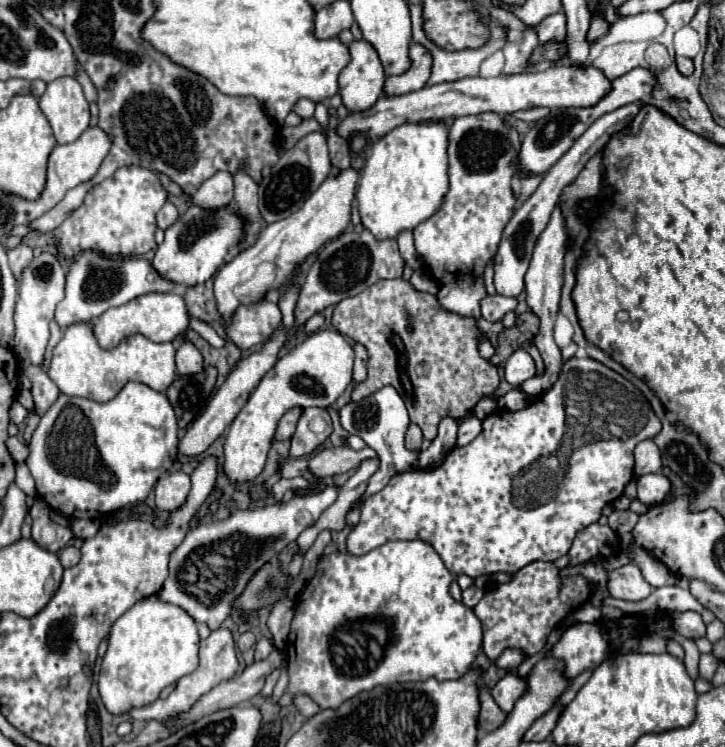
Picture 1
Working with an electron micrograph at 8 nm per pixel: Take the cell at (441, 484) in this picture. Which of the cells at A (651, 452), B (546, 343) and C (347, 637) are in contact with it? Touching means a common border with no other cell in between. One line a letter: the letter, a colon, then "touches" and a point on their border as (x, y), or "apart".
A: touches (633, 452)
B: touches (551, 385)
C: touches (409, 539)

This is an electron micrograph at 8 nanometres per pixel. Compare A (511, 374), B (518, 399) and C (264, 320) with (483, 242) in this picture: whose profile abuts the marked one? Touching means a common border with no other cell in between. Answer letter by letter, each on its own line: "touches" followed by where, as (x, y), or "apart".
A: apart
B: apart
C: apart

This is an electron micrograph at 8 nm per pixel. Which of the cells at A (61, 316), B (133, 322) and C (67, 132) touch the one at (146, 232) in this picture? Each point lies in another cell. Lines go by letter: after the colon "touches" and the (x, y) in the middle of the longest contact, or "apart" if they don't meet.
A: touches (106, 254)
B: apart
C: apart

